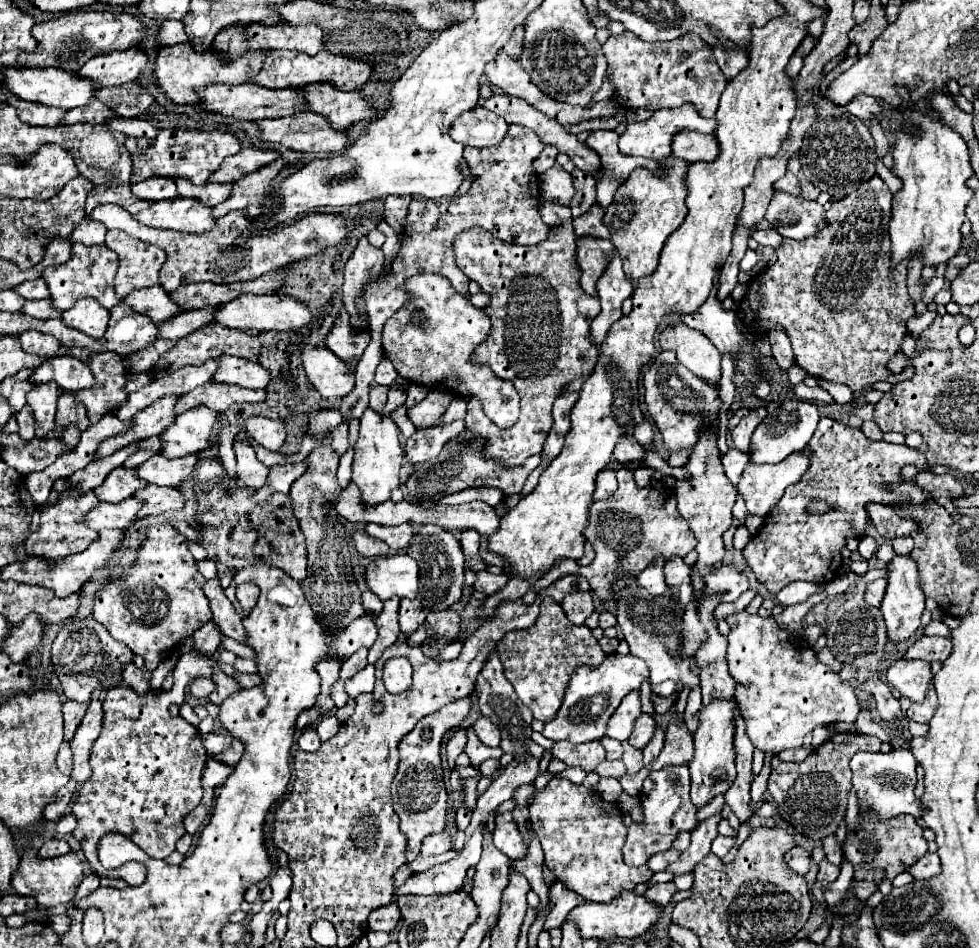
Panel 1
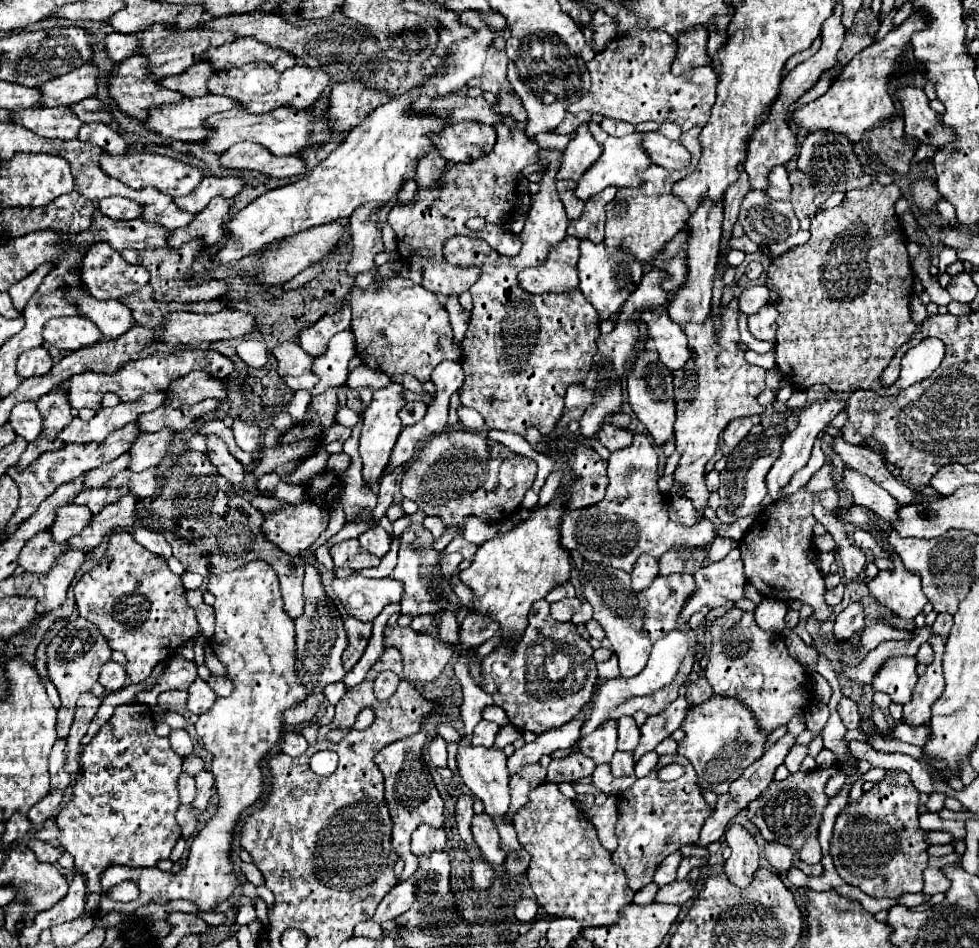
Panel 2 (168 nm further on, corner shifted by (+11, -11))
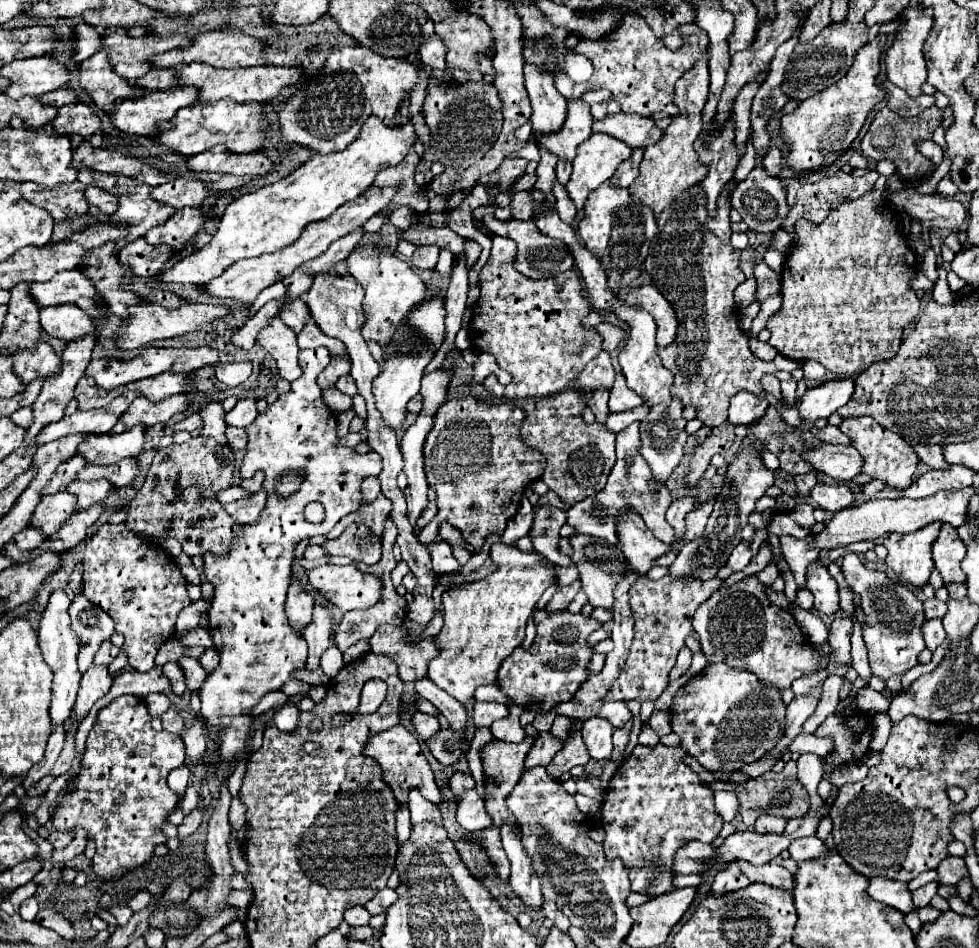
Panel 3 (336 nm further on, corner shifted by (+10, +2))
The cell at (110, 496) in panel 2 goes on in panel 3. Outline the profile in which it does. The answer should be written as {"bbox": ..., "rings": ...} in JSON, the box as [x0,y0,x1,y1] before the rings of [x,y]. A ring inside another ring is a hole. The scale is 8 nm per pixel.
{"bbox":[66,480,112,512],"rings":[[[74,480],[68,484],[66,490],[78,498],[76,502],[76,512],[78,512],[78,510],[86,510],[92,504],[102,502],[110,494],[112,484],[104,480],[96,480],[96,482],[76,482]]]}

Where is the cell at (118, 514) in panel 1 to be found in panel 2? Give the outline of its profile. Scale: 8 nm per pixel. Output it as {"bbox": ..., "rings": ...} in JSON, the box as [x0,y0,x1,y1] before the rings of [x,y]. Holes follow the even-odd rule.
{"bbox":[51,503,93,543],"rings":[[[71,503],[71,507],[61,507],[59,515],[55,517],[55,523],[51,525],[51,533],[53,539],[57,543],[65,543],[71,537],[79,535],[81,529],[85,529],[93,519],[93,513],[83,507],[83,505],[75,505]]]}

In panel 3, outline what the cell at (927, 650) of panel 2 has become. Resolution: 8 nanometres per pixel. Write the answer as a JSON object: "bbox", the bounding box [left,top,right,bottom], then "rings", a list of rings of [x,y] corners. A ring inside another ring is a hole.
{"bbox":[922,618,946,650],"rings":[[[932,618],[932,620],[926,620],[924,626],[922,626],[922,632],[924,632],[924,640],[926,640],[926,648],[928,650],[936,650],[944,638],[946,638],[946,632],[944,632],[944,626],[942,626],[942,620],[940,618]]]}

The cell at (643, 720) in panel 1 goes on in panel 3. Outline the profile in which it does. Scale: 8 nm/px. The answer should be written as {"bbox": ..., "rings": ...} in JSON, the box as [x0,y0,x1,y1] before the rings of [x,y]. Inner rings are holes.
{"bbox":[596,702,632,728],"rings":[[[604,702],[604,704],[596,710],[596,716],[606,718],[614,728],[624,726],[624,724],[632,718],[632,714],[630,714],[630,710],[626,708],[624,702]]]}

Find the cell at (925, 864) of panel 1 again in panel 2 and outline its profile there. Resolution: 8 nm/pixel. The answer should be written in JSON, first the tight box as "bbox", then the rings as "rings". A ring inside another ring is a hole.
{"bbox":[923,869,949,895],"rings":[[[927,869],[923,873],[923,893],[933,895],[933,893],[945,893],[949,887],[947,877],[939,869]]]}

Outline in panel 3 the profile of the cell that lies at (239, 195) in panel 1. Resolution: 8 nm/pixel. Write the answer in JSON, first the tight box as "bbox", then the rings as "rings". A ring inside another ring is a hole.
{"bbox":[144,208,204,252],"rings":[[[184,208],[176,212],[168,222],[152,228],[144,240],[148,244],[166,244],[172,252],[184,250],[184,246],[194,238],[194,234],[204,226],[204,214],[200,208]]]}

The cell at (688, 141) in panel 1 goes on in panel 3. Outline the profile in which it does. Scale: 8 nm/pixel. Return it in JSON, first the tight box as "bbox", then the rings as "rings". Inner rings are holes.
{"bbox":[592,114,662,148],"rings":[[[606,114],[600,120],[594,120],[592,132],[608,134],[616,140],[622,140],[630,148],[646,148],[650,144],[656,144],[662,130],[654,126],[652,118],[640,118],[636,114]]]}

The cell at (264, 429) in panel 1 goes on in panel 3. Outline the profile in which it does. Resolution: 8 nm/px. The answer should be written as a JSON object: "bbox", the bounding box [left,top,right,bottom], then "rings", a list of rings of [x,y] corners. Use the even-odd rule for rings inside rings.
{"bbox":[224,398,258,428],"rings":[[[244,398],[244,400],[238,400],[238,404],[226,412],[224,416],[224,422],[226,426],[236,426],[236,428],[246,428],[254,422],[258,410],[256,410],[256,400],[252,398]]]}

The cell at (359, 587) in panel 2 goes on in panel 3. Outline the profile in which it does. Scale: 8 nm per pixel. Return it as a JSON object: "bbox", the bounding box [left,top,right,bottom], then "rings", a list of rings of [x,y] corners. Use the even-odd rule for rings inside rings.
{"bbox":[306,564,382,612],"rings":[[[354,564],[318,566],[308,570],[306,578],[312,592],[320,592],[326,604],[342,612],[364,610],[380,600],[382,582],[372,574],[360,572]]]}

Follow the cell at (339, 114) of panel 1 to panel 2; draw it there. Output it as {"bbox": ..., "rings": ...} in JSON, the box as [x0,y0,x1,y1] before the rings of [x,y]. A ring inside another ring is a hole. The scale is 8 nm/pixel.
{"bbox":[205,107,313,155],"rings":[[[279,107],[269,113],[249,113],[245,109],[231,109],[219,115],[211,115],[211,119],[207,119],[207,125],[215,129],[215,135],[205,139],[207,147],[215,153],[223,153],[231,145],[241,141],[253,141],[267,147],[273,155],[293,155],[301,153],[307,147],[311,139],[313,115],[307,109],[295,109],[295,107]]]}

